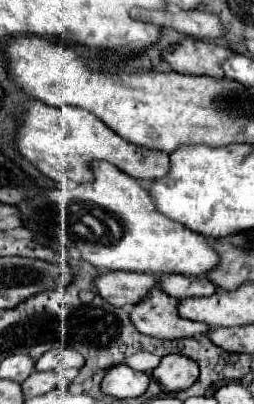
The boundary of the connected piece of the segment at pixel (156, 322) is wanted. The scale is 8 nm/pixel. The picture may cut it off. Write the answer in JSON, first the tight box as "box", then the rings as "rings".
{"box":[131,290,211,340],"rings":[[[153,290],[143,302],[131,308],[131,320],[141,334],[163,340],[203,336],[211,330],[211,326],[203,322],[177,316],[177,304],[177,298],[165,294],[163,290]]]}

